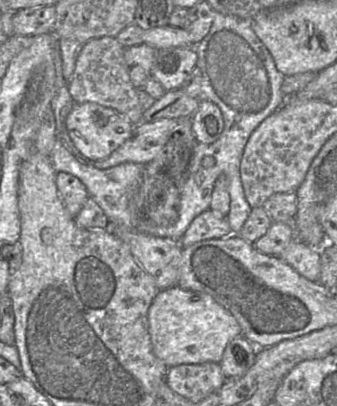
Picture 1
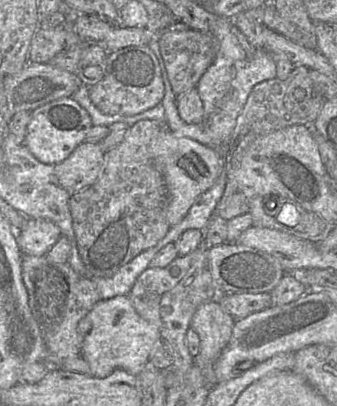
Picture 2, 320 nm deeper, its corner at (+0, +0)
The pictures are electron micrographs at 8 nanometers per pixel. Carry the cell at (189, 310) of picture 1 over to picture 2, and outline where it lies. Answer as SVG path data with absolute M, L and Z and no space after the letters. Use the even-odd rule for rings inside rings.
M128 295L99 301L79 322L82 335L80 355L88 362L90 376L104 378L115 370L139 374L150 366L150 358L162 341L156 325L143 319L134 309Z

